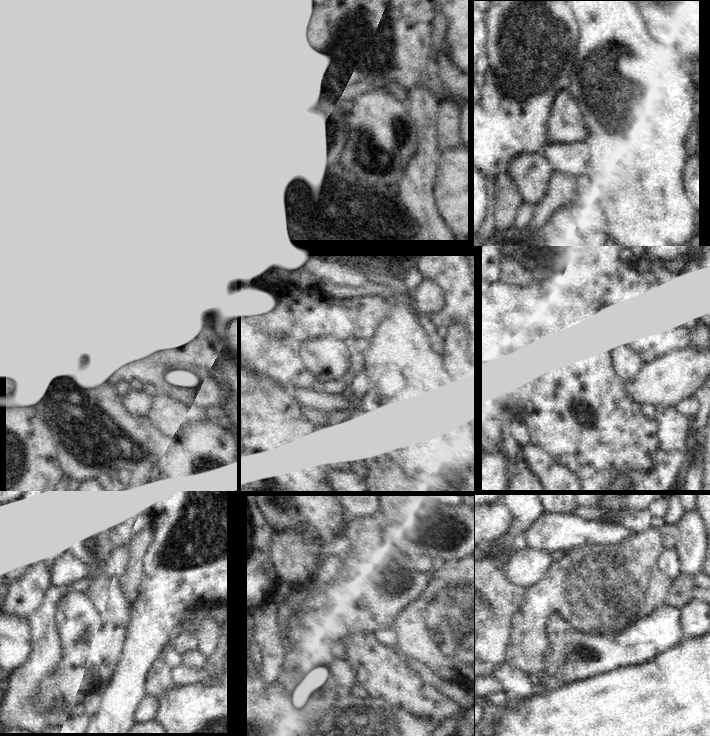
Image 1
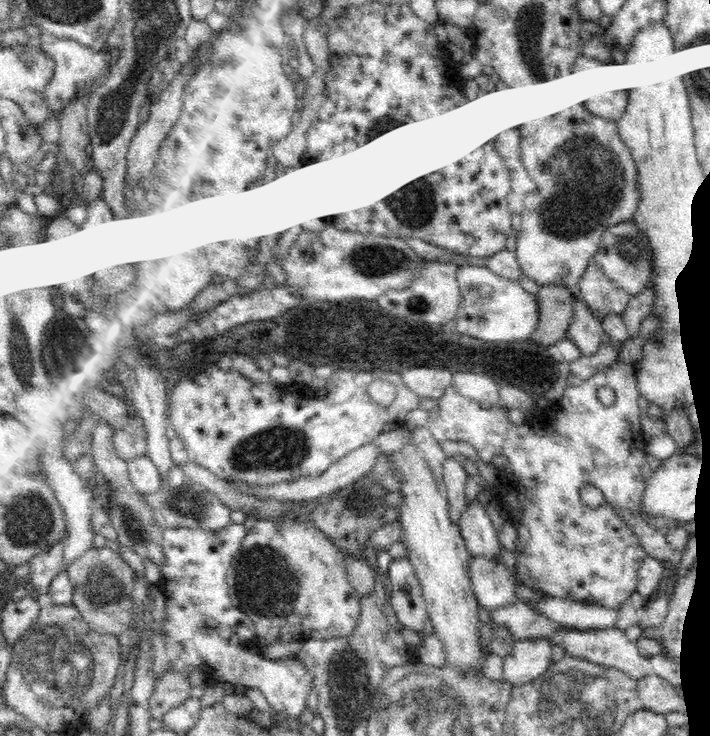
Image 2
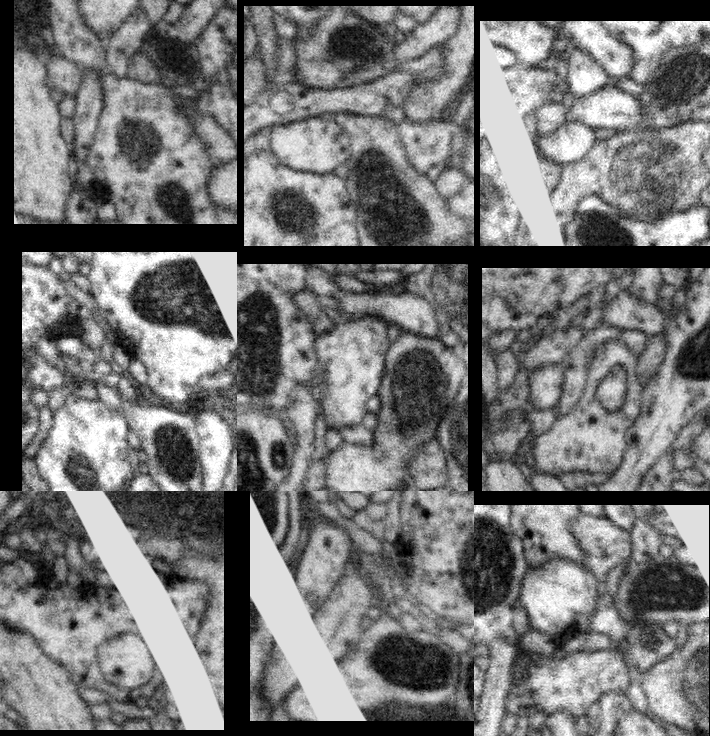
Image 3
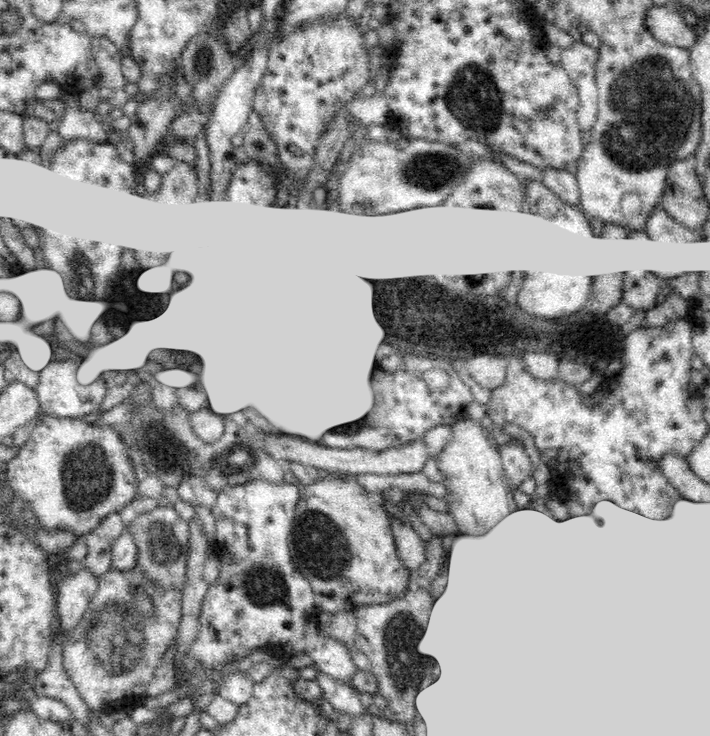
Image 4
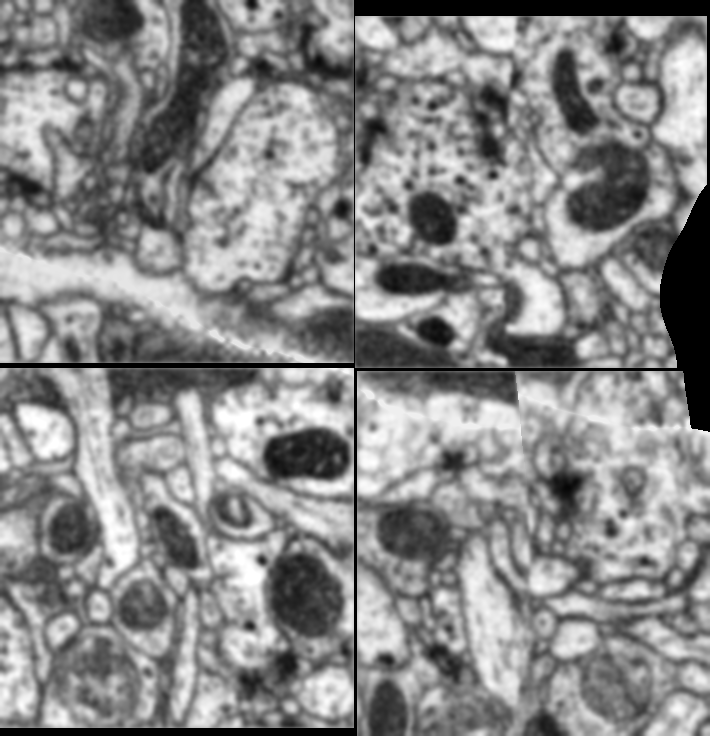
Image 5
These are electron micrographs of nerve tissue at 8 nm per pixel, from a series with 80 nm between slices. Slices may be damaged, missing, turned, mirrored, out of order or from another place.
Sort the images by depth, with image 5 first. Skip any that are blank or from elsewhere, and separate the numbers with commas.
5, 2, 4, 1, 3

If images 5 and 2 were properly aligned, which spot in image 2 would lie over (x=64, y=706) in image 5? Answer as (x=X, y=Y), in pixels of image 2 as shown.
(x=23, y=689)

